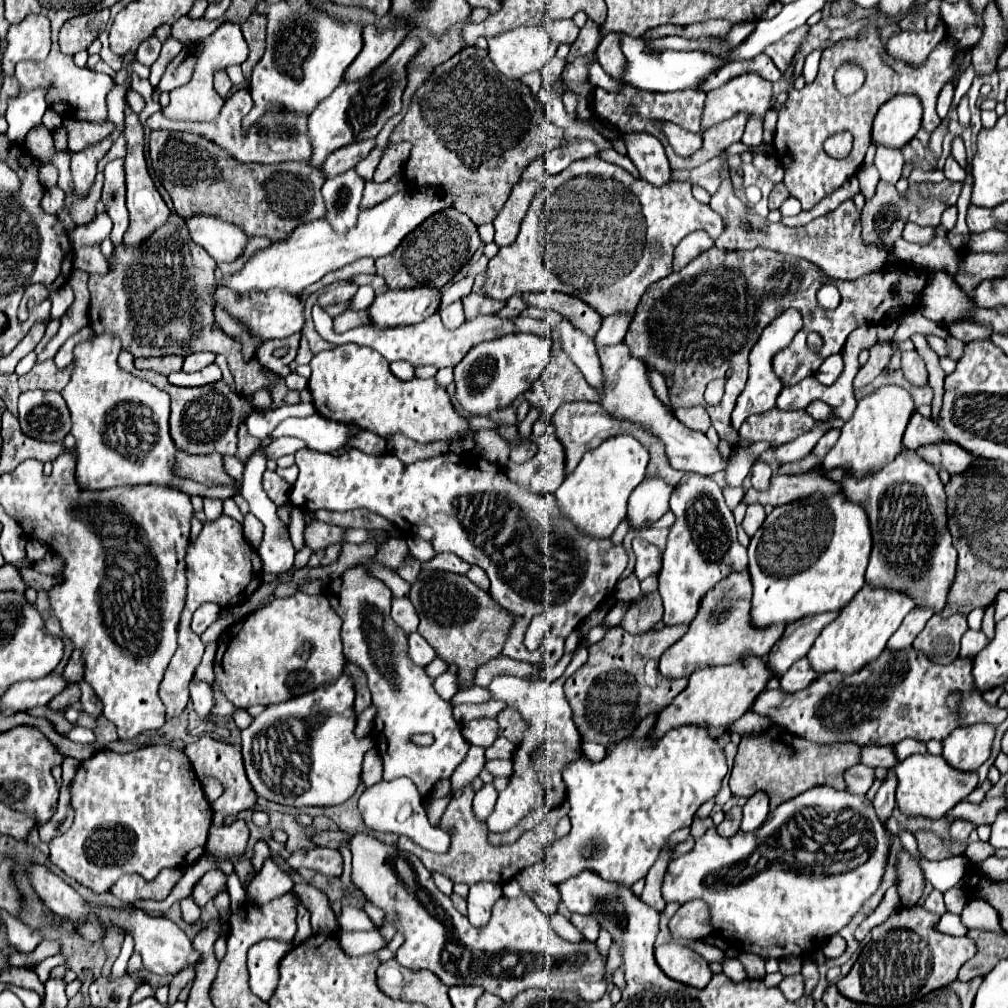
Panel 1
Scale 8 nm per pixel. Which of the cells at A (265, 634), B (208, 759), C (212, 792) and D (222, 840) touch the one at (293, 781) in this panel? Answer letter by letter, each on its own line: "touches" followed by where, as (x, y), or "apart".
A: touches (305, 692)
B: touches (245, 771)
C: apart
D: apart

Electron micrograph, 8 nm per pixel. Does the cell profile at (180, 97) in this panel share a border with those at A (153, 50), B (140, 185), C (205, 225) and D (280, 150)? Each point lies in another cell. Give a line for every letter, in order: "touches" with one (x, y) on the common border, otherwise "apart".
A: apart
B: apart
C: apart
D: touches (193, 120)

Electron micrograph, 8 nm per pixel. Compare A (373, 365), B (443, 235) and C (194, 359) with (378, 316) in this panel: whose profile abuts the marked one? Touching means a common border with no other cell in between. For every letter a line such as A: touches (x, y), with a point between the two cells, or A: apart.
A: apart
B: touches (414, 287)
C: apart

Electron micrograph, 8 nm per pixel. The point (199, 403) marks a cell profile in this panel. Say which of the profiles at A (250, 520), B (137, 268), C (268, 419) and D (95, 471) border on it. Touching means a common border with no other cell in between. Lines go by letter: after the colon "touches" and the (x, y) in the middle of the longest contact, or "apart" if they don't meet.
A: apart
B: touches (253, 392)
C: touches (259, 409)
D: touches (154, 386)

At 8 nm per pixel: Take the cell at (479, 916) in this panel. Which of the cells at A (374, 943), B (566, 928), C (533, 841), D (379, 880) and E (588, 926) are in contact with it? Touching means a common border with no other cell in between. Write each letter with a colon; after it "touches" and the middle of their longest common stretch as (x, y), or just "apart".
A: apart
B: apart
C: touches (486, 880)
D: touches (488, 919)
E: apart

